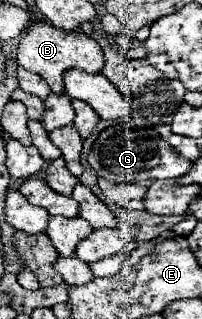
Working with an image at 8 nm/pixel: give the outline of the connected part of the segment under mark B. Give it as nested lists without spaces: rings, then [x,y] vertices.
[[[45,20],[33,22],[29,30],[21,36],[17,48],[17,64],[29,72],[35,72],[47,80],[53,92],[63,92],[63,72],[69,68],[81,68],[89,74],[101,72],[105,58],[101,46],[81,30],[55,28]]]

